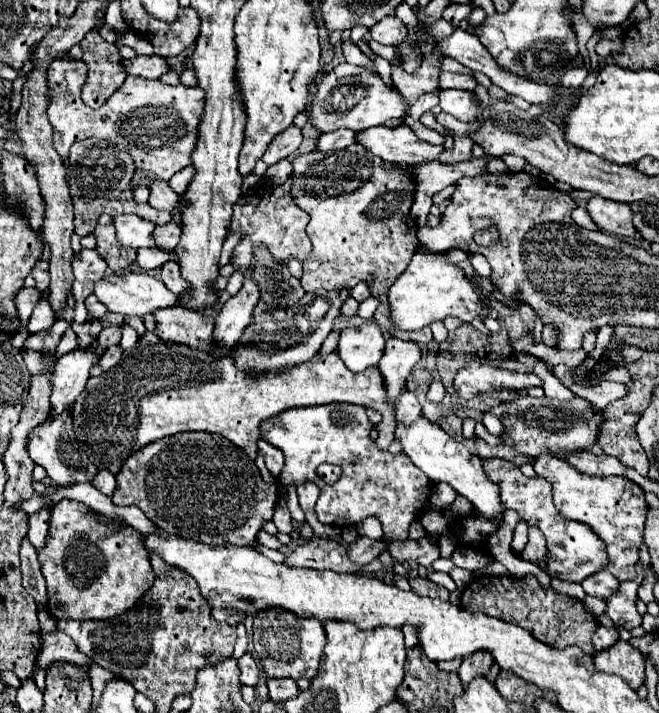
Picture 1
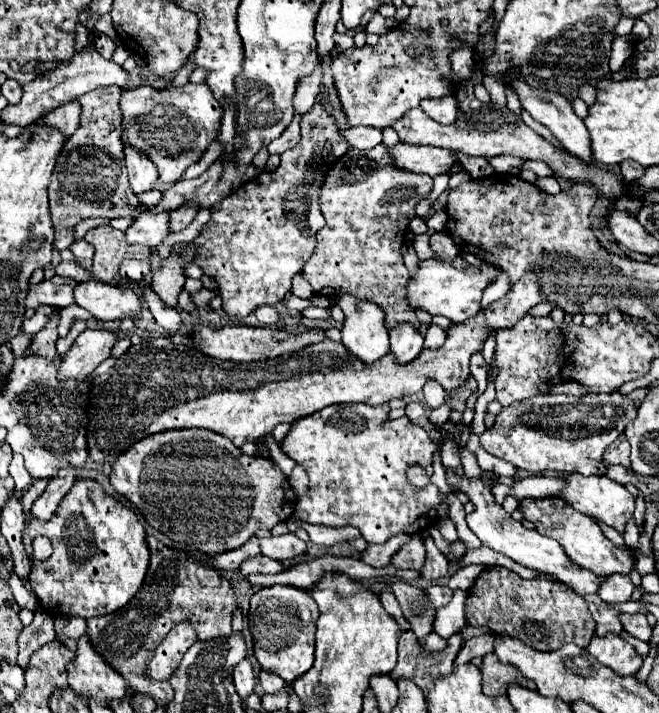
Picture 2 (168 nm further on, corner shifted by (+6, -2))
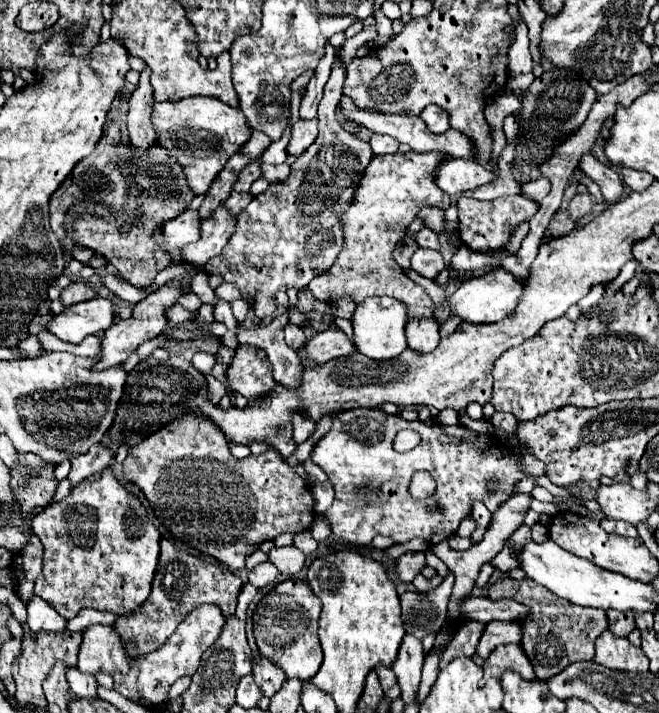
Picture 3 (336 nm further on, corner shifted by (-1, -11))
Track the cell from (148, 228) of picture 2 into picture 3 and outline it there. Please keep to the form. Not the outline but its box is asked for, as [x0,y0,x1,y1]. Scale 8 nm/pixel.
[162,211,200,251]

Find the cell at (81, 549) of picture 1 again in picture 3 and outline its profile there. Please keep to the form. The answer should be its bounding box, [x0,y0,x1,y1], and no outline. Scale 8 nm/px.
[32,467,160,621]

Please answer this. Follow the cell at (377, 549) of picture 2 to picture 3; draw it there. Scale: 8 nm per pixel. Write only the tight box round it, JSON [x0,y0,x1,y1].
[396,553,426,583]

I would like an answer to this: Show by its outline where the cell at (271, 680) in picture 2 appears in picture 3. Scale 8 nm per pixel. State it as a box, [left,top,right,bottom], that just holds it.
[252,655,286,697]

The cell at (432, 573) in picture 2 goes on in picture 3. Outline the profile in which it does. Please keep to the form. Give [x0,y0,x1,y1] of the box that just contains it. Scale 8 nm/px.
[413,574,443,593]

